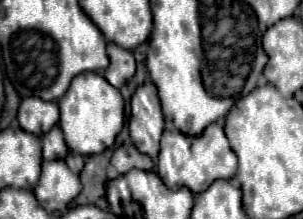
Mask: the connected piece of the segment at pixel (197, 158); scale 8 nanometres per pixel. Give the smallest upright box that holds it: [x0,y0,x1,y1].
[157,123,237,193]

